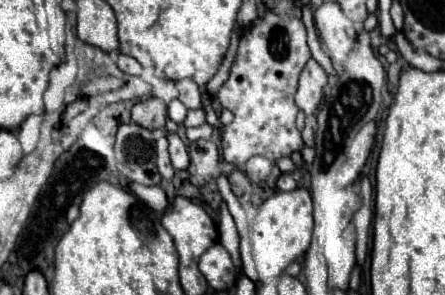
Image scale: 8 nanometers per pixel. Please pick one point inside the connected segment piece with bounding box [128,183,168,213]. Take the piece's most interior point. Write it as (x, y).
(154, 195)

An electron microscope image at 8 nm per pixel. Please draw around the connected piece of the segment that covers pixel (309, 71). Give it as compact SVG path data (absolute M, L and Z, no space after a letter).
M310 59L300 75L300 87L296 91L296 105L304 111L308 121L314 119L314 115L318 111L324 85L326 85L324 69L314 59Z

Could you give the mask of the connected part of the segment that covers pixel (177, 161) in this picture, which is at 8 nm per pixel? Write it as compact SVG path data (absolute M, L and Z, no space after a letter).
M166 133L166 139L168 139L168 151L170 151L172 167L174 169L188 169L190 157L188 157L188 149L182 143L182 139L176 133Z

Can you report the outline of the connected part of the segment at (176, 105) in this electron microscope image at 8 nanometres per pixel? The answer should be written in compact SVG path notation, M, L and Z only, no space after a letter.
M174 99L172 103L168 103L168 117L170 117L172 121L182 123L182 121L186 119L186 113L188 113L188 109L186 109L178 99Z

